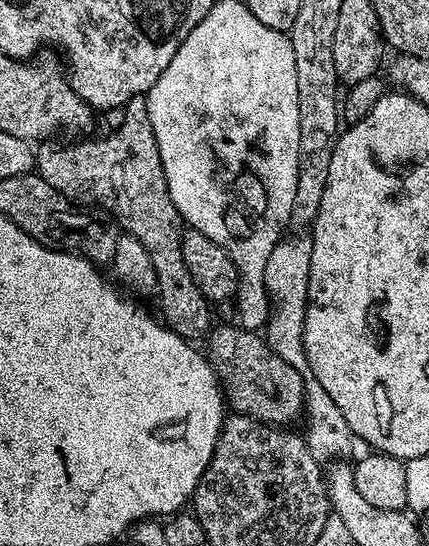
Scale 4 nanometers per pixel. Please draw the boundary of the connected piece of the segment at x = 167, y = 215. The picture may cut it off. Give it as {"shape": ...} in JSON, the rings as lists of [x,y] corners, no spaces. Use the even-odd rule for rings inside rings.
{"shape":[[[145,98],[129,99],[124,114],[122,124],[107,139],[86,137],[81,141],[66,141],[70,143],[43,142],[36,151],[36,174],[48,181],[63,199],[74,205],[93,205],[101,209],[116,220],[125,234],[136,237],[136,241],[148,249],[152,269],[156,269],[161,318],[181,339],[205,340],[212,330],[212,303],[200,293],[196,281],[192,281],[192,273],[188,273],[188,265],[184,265],[182,214],[168,193],[168,181],[156,145],[156,133],[152,133],[152,121],[148,121]]]}

